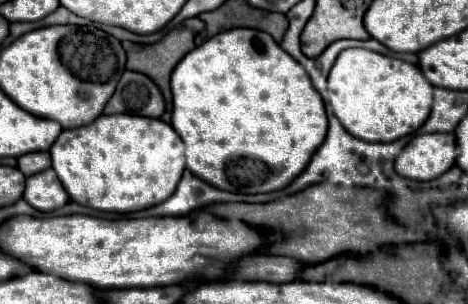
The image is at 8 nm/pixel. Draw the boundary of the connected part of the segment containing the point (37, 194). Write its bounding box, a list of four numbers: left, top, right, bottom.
[23,168,69,212]

